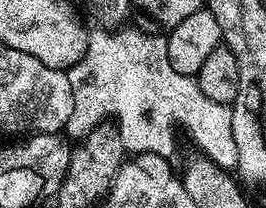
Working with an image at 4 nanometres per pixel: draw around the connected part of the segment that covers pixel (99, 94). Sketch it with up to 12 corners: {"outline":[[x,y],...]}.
{"outline":[[92,29],[66,71],[83,140],[170,159],[175,126],[238,167],[231,107],[169,64],[166,37]]}

